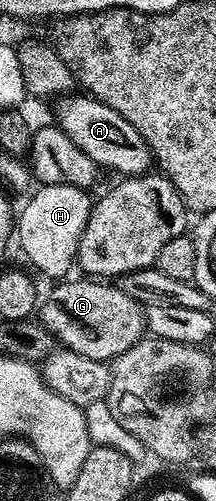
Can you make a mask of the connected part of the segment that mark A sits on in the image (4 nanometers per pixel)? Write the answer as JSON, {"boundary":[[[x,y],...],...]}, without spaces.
{"boundary":[[[67,95],[58,102],[59,110],[56,111],[54,120],[57,122],[61,131],[89,155],[89,159],[95,161],[96,166],[112,169],[118,175],[142,175],[152,168],[153,154],[151,149],[145,143],[145,139],[113,107],[105,103],[96,101],[90,95],[75,97],[76,95]]]}

